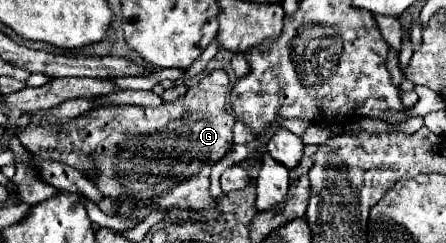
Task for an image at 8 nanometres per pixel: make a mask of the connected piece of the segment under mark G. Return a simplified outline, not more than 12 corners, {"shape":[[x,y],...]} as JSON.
{"shape":[[228,74],[142,108],[142,148],[112,162],[76,134],[28,134],[86,174],[118,216],[218,220],[210,170],[232,148]]}

